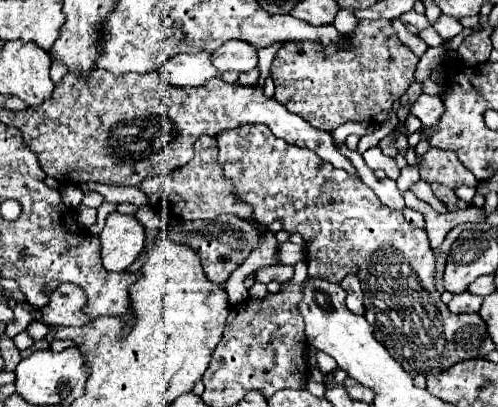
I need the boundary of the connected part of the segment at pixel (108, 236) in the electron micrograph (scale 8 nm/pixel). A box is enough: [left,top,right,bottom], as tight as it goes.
[101,214,145,272]

